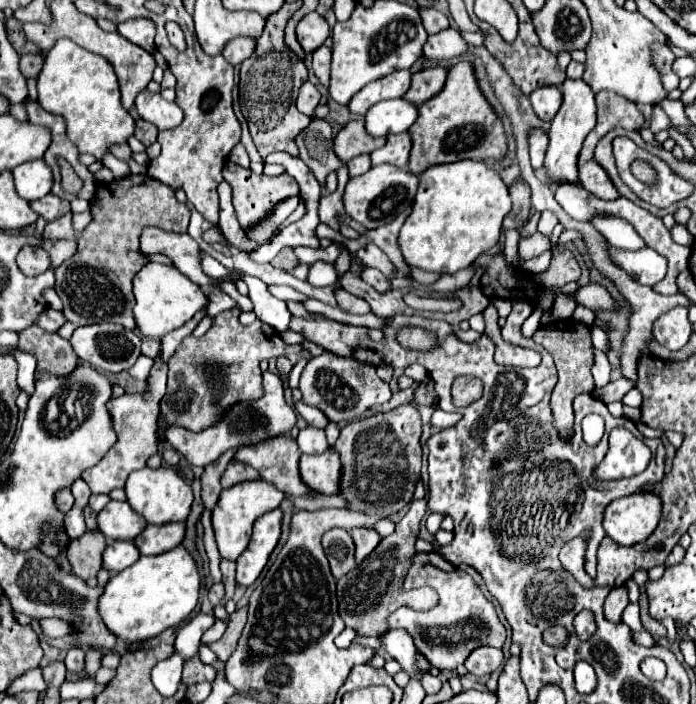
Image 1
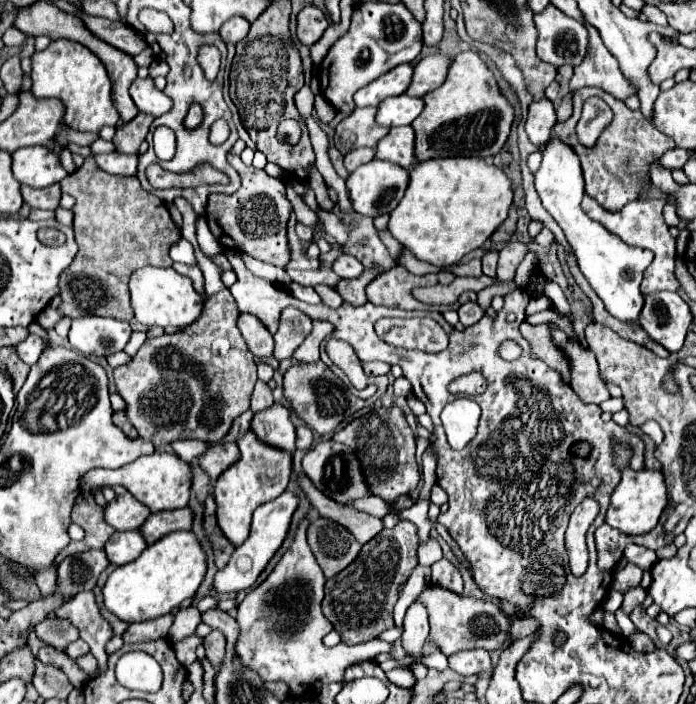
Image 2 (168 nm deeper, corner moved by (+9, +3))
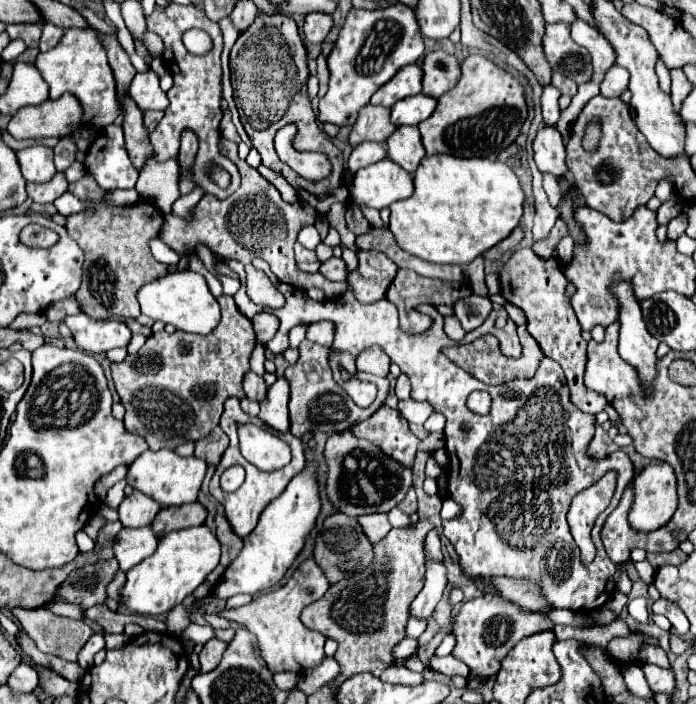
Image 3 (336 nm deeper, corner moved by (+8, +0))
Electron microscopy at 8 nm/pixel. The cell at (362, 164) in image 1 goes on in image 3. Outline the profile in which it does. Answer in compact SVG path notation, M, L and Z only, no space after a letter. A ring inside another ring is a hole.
M367 141L367 143L361 143L359 147L353 149L353 153L351 153L349 161L347 161L347 167L349 167L351 173L355 173L355 171L359 171L359 169L363 169L363 167L367 167L371 163L377 163L377 161L385 159L385 157L387 157L385 145Z

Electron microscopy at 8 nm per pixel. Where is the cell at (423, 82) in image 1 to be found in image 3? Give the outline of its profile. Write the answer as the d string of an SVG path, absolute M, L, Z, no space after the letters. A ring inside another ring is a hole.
M439 49L423 59L423 73L423 93L439 99L459 81L461 65L457 57Z

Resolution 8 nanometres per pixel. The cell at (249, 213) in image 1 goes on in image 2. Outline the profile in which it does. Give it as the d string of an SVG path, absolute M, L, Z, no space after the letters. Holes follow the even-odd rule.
M228 154L228 162L240 174L242 186L234 194L210 194L206 206L206 220L214 238L224 248L234 248L262 262L284 268L290 260L290 250L286 242L286 222L292 212L290 200L286 200L284 182L280 178L268 176L264 170L244 166L238 156Z

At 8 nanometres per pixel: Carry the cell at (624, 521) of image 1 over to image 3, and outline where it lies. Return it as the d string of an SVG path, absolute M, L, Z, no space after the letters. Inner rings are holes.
M669 463L649 465L635 477L633 483L643 487L643 493L637 493L637 487L635 487L635 501L629 513L629 523L639 531L655 531L663 527L677 509L677 479L671 465Z

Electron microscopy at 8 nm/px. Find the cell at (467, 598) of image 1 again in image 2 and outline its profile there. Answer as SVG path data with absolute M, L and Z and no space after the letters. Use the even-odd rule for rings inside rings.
M428 584L416 600L422 600L422 604L426 604L426 610L428 610L430 642L446 656L452 656L460 650L470 650L470 648L496 650L506 640L508 622L500 614L498 606L492 604L490 600L484 602L472 596L462 596L438 584Z

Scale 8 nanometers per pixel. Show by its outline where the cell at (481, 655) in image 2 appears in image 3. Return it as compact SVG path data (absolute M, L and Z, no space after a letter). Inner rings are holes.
M433 655L433 657L429 659L429 669L439 671L439 673L443 673L445 677L453 677L453 675L469 677L469 667L467 667L463 661L455 659L455 657L437 657L437 655Z

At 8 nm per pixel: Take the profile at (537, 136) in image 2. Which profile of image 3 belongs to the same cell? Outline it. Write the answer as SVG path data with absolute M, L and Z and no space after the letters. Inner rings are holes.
M541 127L537 139L533 141L533 151L535 151L535 163L541 173L549 173L557 179L565 177L567 173L565 145L557 129Z

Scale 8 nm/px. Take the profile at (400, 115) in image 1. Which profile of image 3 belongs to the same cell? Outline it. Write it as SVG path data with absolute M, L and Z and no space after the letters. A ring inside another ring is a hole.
M415 95L415 97L407 97L399 103L395 103L391 107L391 121L399 127L399 125L419 125L421 121L425 121L427 117L431 117L431 113L437 107L437 99L429 97L429 95Z

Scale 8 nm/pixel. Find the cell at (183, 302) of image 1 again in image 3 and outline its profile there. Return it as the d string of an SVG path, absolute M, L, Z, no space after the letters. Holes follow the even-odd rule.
M187 269L187 271L177 271L177 273L167 273L165 277L155 279L153 283L147 283L139 295L139 305L141 311L151 317L153 321L163 321L173 325L175 329L181 329L185 333L199 333L199 335L207 335L211 333L221 319L219 313L219 303L217 299L211 295L205 277Z

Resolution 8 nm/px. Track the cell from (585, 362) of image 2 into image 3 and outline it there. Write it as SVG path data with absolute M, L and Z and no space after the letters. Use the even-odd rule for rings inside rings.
M517 249L503 265L499 281L501 281L501 295L505 297L505 301L519 307L525 313L527 331L535 337L541 351L563 367L567 387L571 391L571 403L589 415L597 415L599 411L603 411L607 399L583 385L587 343L581 337L581 327L577 323L575 311L565 295L567 279L559 271L557 259L541 259L531 249Z

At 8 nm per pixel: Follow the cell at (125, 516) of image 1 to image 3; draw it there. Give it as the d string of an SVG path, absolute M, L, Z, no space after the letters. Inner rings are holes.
M133 491L119 505L119 521L123 527L147 527L159 511L159 503L141 491Z

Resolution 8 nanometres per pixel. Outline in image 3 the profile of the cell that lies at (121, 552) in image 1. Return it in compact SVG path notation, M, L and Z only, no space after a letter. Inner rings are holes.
M151 527L141 529L121 529L115 539L115 559L119 561L121 571L129 571L145 557L149 557L157 549L159 539L155 539Z

